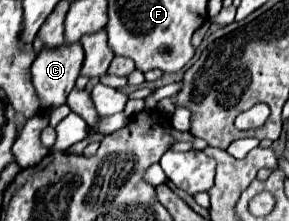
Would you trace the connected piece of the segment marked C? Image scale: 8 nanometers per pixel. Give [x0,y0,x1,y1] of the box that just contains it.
[32,42,84,112]

